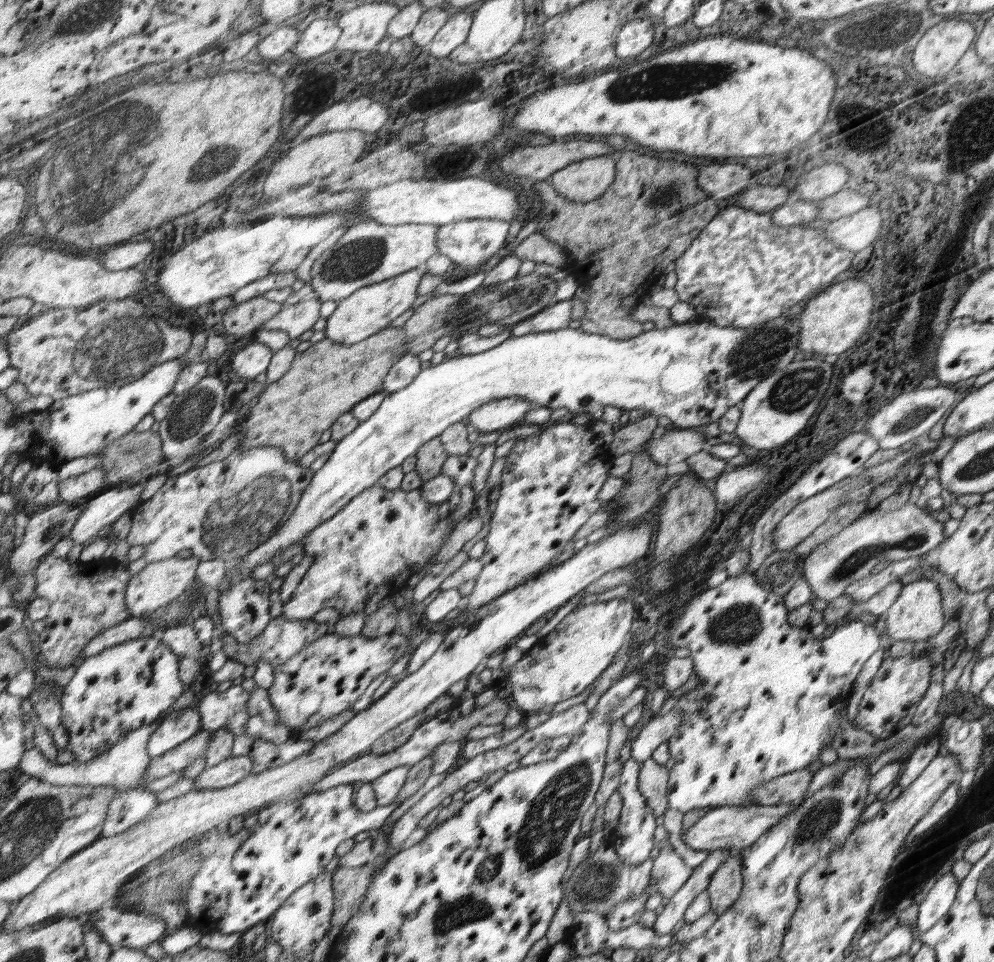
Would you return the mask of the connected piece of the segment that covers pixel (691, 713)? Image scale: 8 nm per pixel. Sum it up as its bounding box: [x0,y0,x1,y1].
[667,573,878,813]

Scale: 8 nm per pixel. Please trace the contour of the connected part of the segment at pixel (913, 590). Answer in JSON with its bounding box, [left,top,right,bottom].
[885,579,947,645]

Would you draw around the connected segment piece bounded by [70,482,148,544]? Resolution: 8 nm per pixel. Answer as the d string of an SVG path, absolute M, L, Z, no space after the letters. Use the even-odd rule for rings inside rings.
M147 482L120 489L108 488L92 498L70 536L74 544L88 542L92 536L98 535L100 530L118 522L126 512L142 504L142 494L146 492L146 486Z

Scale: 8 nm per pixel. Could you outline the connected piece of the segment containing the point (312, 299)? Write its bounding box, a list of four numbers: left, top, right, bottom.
[260,291,320,338]

